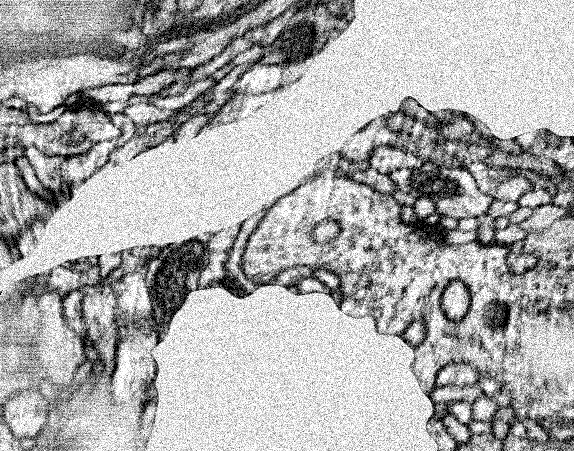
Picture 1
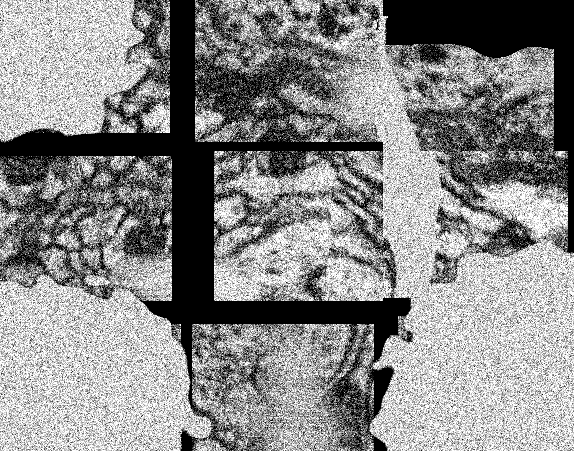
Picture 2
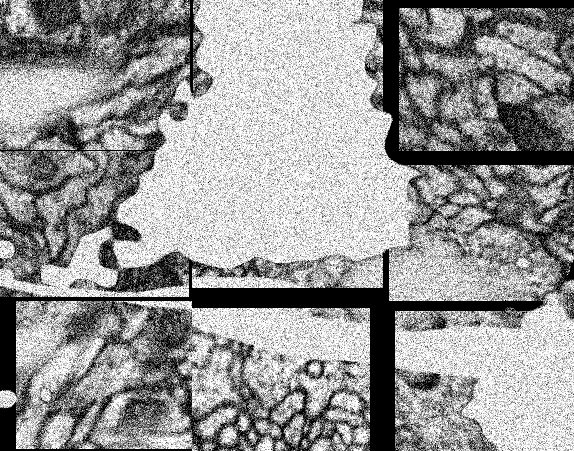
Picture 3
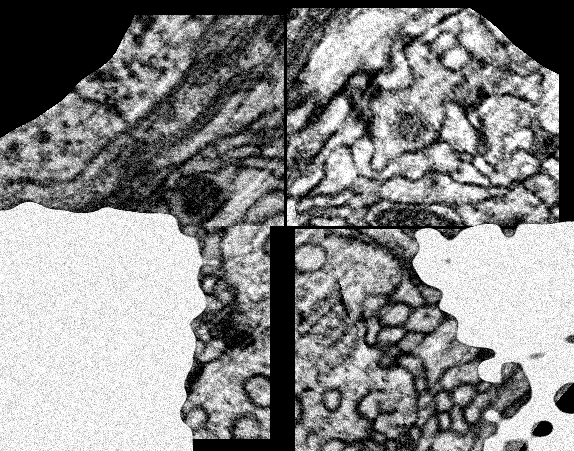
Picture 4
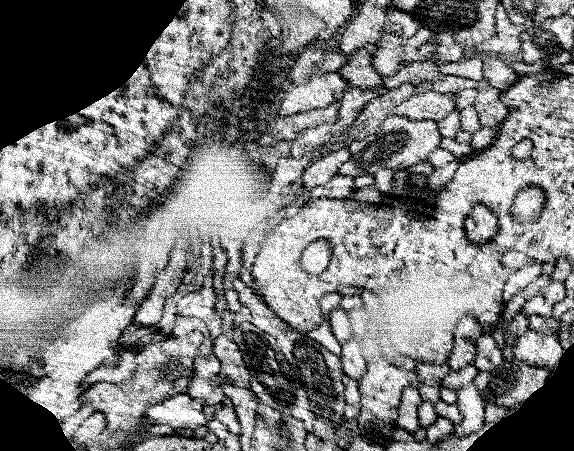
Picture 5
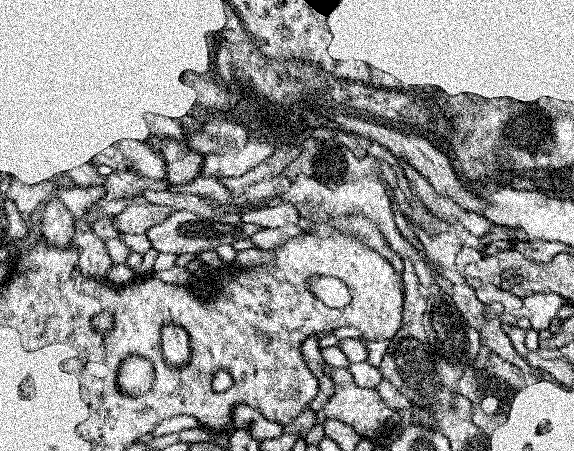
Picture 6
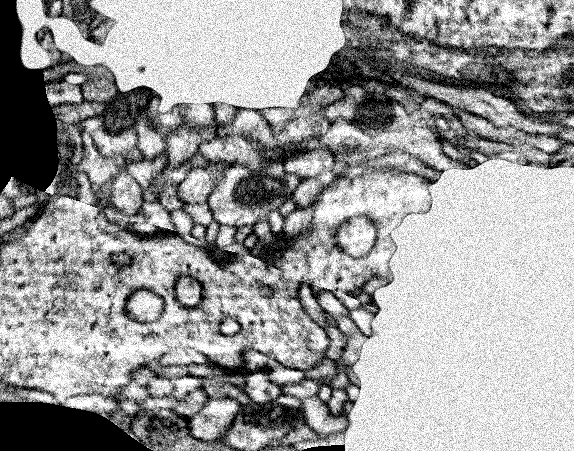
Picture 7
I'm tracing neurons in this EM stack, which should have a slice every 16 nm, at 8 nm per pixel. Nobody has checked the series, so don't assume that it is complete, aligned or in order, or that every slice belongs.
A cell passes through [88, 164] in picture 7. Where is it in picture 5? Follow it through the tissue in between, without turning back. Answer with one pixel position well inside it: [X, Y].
[506, 40]

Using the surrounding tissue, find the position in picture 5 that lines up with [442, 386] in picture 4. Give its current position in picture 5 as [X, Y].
[416, 388]

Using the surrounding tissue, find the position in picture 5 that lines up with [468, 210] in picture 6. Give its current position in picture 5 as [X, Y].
[147, 296]

